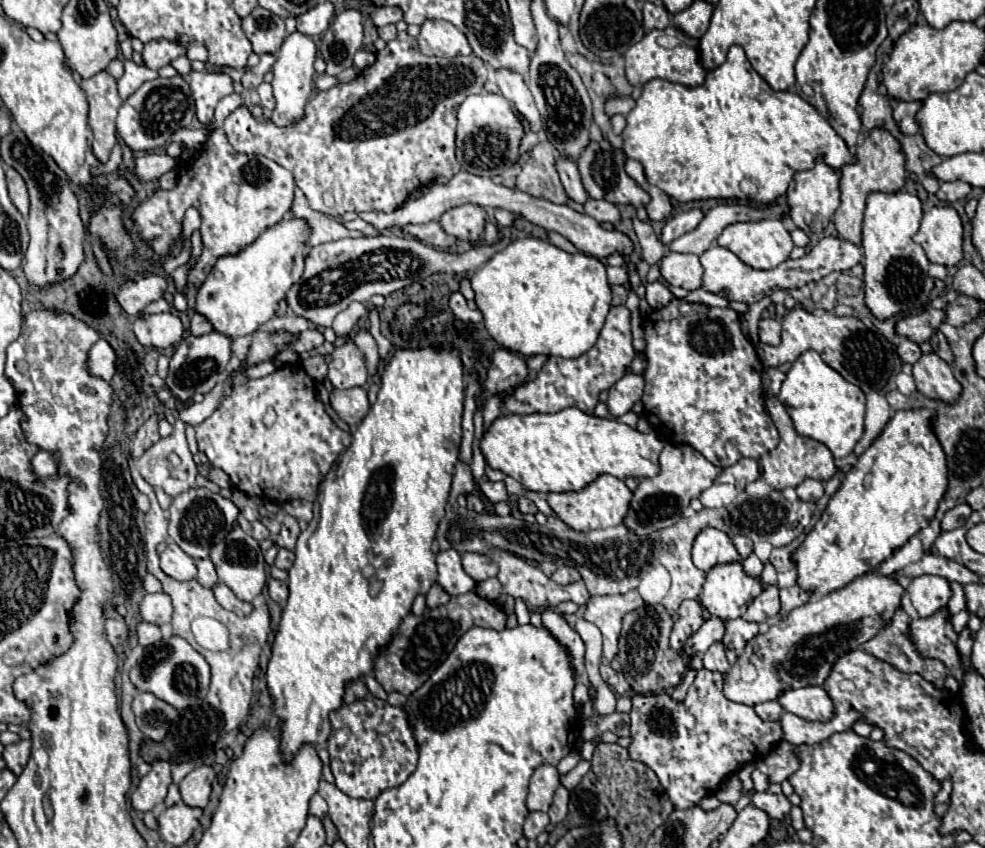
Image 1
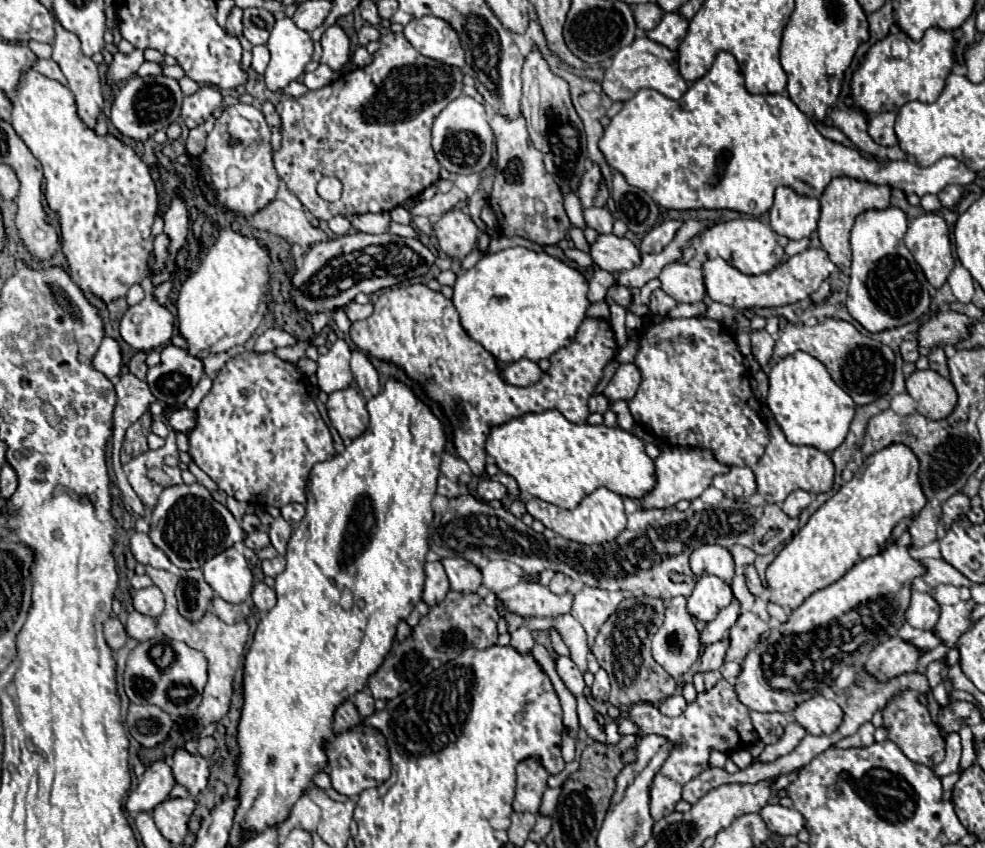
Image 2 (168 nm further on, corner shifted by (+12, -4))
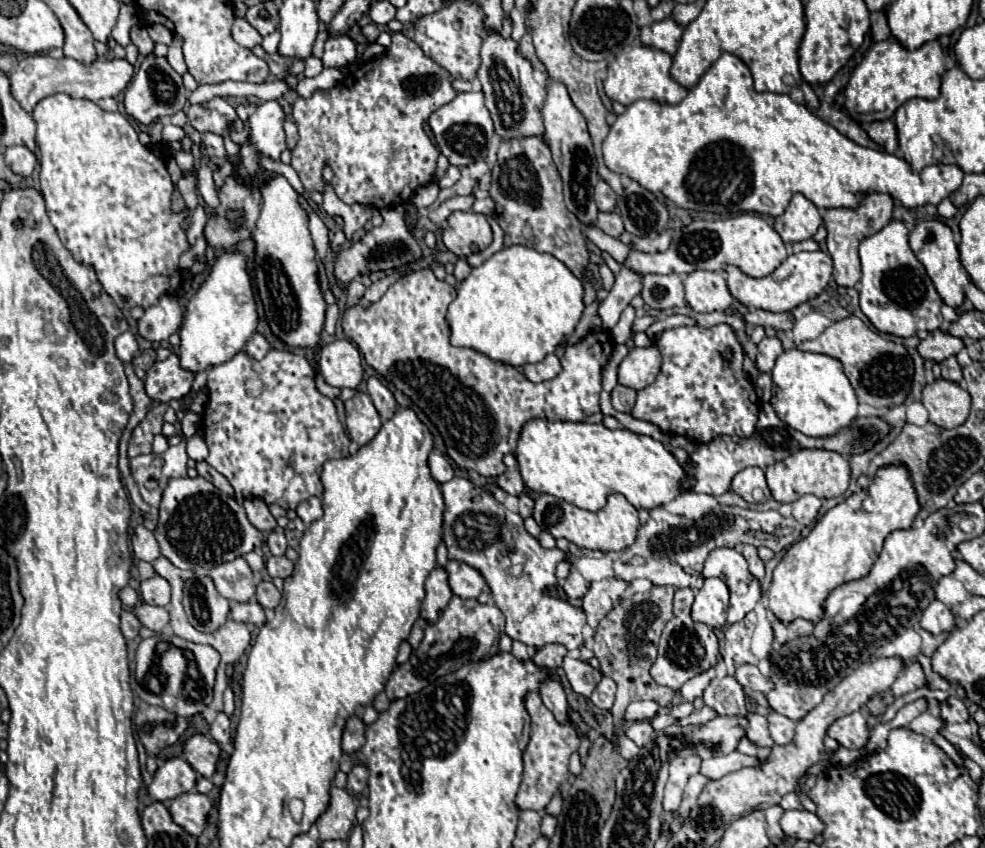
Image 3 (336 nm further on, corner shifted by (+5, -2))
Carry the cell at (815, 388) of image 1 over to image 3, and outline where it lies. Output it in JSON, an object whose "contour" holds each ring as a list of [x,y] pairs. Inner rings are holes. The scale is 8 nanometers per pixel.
{"contour":[[[797,347],[783,351],[773,367],[771,405],[779,419],[809,437],[835,435],[857,417],[857,395],[843,373],[841,361],[829,355],[807,353]]]}

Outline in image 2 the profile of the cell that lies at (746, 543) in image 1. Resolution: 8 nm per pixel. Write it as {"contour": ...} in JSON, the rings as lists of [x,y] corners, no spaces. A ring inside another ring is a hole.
{"contour":[[[734,545],[734,547],[730,549],[730,553],[732,553],[732,559],[734,559],[736,567],[752,565],[754,559],[756,559],[756,553],[754,553],[752,549],[748,549],[748,547],[742,547],[742,545]]]}

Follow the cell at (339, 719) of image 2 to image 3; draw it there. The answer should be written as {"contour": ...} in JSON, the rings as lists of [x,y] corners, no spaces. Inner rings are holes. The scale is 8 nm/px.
{"contour":[[[351,717],[345,725],[345,731],[343,731],[343,751],[347,755],[353,755],[357,753],[365,743],[365,725],[359,717]]]}

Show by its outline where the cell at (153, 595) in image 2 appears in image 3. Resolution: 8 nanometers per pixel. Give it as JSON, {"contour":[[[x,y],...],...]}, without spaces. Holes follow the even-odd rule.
{"contour":[[[155,575],[151,579],[141,581],[141,597],[145,603],[149,605],[161,605],[167,607],[171,601],[171,587],[167,583],[167,579],[163,579],[161,575]]]}

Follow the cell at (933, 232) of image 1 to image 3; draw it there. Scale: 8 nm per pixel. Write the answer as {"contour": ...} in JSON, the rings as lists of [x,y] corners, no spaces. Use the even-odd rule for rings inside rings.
{"contour":[[[929,221],[929,223],[919,223],[911,233],[909,233],[909,245],[915,253],[915,257],[919,259],[919,263],[925,267],[929,279],[933,281],[937,293],[941,295],[941,299],[951,305],[951,307],[959,307],[965,301],[965,287],[969,283],[969,275],[967,271],[961,267],[959,263],[959,251],[957,251],[957,243],[953,239],[951,229],[941,223],[941,221]]]}

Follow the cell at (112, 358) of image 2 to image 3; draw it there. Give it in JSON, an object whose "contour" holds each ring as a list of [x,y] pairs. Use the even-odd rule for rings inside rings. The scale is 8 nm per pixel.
{"contour":[[[131,331],[121,333],[121,335],[117,337],[117,341],[115,341],[115,349],[117,349],[117,357],[119,357],[123,363],[131,361],[131,359],[135,357],[137,349],[139,349],[135,335],[133,335]]]}

